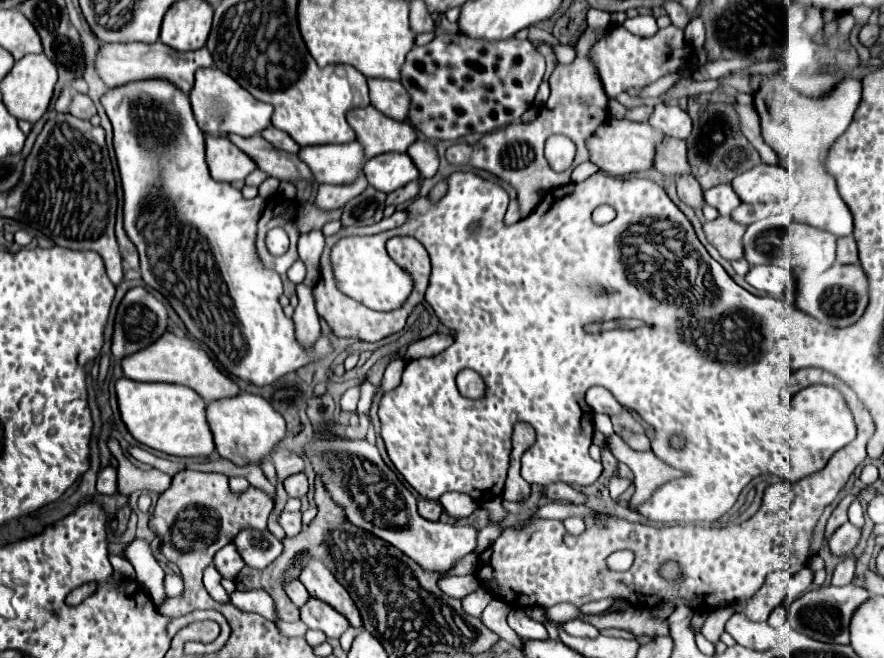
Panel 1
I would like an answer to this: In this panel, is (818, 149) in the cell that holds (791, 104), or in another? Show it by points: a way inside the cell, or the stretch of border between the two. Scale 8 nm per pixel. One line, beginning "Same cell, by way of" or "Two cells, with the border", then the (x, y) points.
Same cell, by way of (799, 129)

